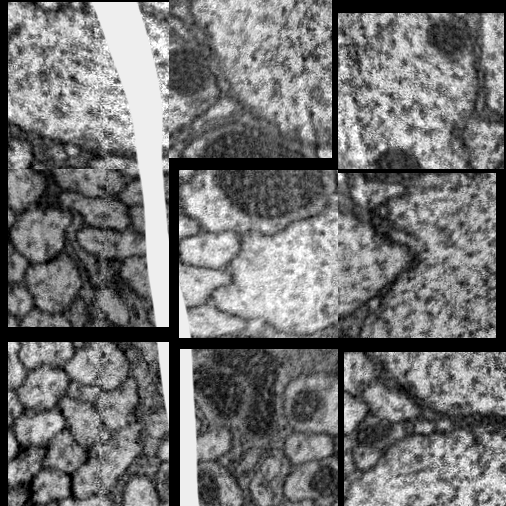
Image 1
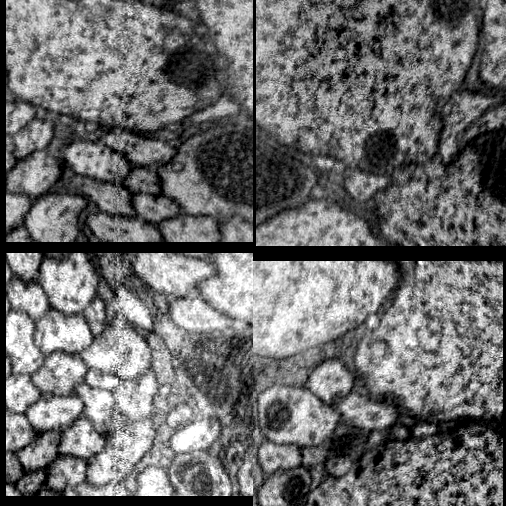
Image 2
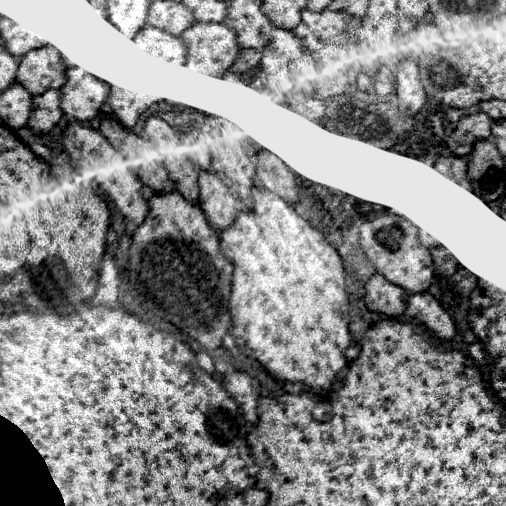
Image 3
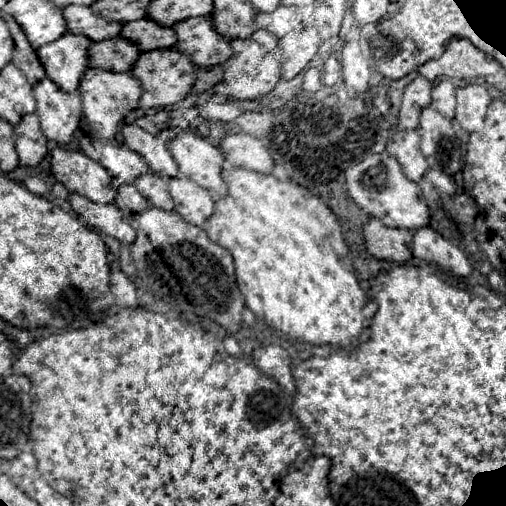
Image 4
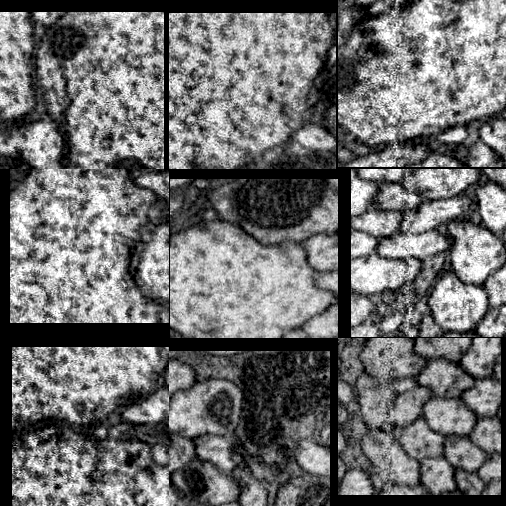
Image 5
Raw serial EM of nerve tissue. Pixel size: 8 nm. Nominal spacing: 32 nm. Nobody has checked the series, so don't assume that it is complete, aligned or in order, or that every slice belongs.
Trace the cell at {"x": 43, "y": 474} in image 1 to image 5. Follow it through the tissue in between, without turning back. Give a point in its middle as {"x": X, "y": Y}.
{"x": 437, "y": 476}

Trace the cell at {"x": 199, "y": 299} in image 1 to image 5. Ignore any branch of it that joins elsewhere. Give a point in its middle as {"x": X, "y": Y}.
{"x": 369, "y": 275}

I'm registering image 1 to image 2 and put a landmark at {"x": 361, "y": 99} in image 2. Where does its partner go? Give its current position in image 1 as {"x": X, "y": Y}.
{"x": 365, "y": 113}

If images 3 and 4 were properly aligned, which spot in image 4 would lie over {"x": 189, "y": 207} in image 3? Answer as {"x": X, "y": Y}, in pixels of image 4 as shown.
{"x": 171, "y": 216}

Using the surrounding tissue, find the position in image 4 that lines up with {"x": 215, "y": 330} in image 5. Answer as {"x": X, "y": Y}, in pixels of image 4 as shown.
{"x": 323, "y": 235}

